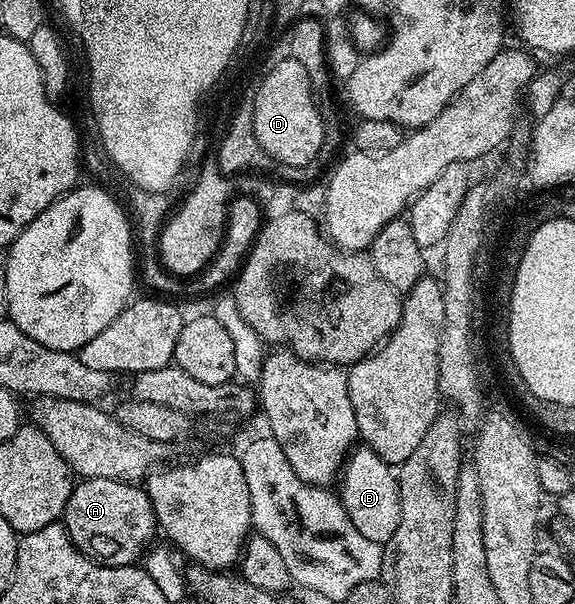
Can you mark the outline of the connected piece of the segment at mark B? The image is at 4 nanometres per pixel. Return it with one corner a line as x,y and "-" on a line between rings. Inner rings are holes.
357,447
348,454
347,460
339,474
339,500
341,506
347,511
351,523
355,523
355,531
359,535
378,543
387,542
395,533
399,525
400,517
400,487
398,485
398,474
394,466
388,465
375,450
368,447

